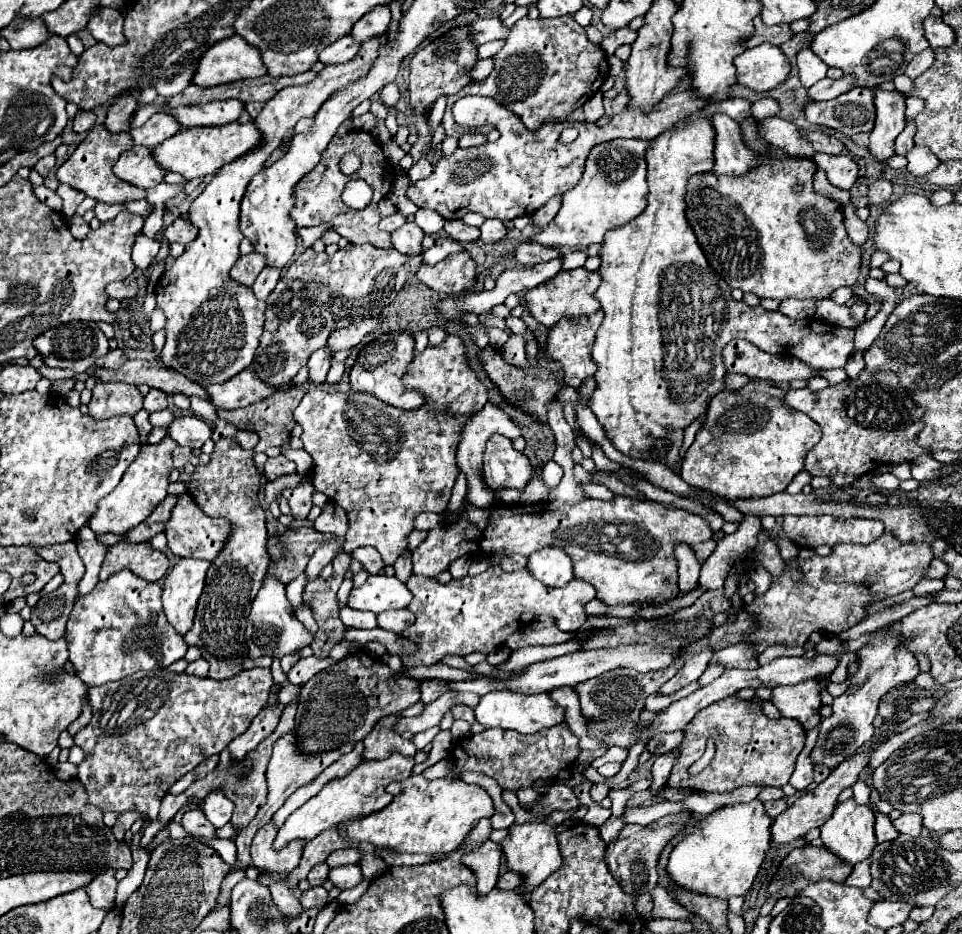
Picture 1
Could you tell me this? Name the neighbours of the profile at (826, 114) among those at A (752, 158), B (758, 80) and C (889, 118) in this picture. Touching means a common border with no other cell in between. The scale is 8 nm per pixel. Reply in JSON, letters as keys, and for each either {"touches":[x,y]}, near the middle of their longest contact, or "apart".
{"A":"apart","B":"apart","C":{"touches":[875,110]}}

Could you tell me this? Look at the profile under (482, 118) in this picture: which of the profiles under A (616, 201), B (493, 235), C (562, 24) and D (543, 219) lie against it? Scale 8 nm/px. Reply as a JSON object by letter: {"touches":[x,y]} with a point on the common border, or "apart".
{"A":{"touches":[600,144]},"B":{"touches":[495,218]},"C":{"touches":[529,127]},"D":{"touches":[545,203]}}

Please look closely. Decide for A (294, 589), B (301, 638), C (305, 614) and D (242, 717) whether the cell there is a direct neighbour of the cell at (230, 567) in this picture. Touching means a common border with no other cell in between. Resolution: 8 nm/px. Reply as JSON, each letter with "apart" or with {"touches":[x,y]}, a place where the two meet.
{"A":"apart","B":{"touches":[247,617]},"C":"apart","D":{"touches":[224,678]}}

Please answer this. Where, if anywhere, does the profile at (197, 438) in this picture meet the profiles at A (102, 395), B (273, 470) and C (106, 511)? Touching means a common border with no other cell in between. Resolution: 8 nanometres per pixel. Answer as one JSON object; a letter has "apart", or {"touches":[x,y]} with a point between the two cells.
{"A":"apart","B":"apart","C":{"touches":[172,439]}}

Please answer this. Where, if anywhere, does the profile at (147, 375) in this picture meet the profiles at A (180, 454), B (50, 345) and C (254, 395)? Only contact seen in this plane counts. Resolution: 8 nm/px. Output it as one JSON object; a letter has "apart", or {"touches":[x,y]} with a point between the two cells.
{"A":"apart","B":{"touches":[66,368]},"C":{"touches":[207,392]}}

